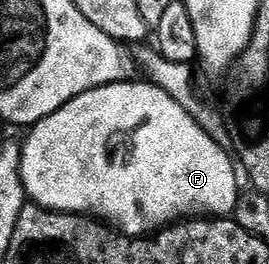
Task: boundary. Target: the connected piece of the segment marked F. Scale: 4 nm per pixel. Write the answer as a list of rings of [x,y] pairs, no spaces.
[[[152,81],[113,82],[109,86],[100,86],[88,90],[72,98],[67,105],[59,108],[51,116],[37,123],[28,131],[29,139],[21,150],[21,183],[25,185],[25,193],[30,203],[52,210],[59,214],[84,214],[98,220],[104,220],[108,225],[118,229],[122,234],[131,238],[152,235],[154,232],[172,226],[182,220],[192,219],[194,216],[229,216],[236,211],[239,189],[237,190],[237,170],[233,167],[230,155],[192,116],[183,109],[169,94],[168,90],[154,84]]]

